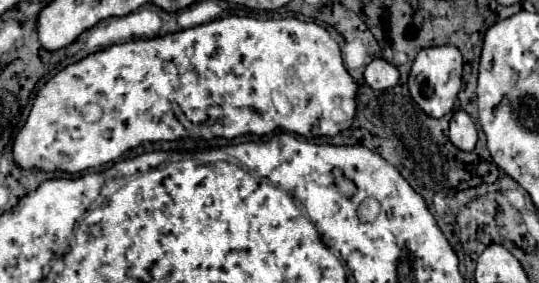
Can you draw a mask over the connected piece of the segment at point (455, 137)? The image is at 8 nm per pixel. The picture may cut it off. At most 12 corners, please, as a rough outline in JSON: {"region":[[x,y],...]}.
{"region":[[466,111],[450,119],[450,141],[460,151],[474,151],[476,125]]}

